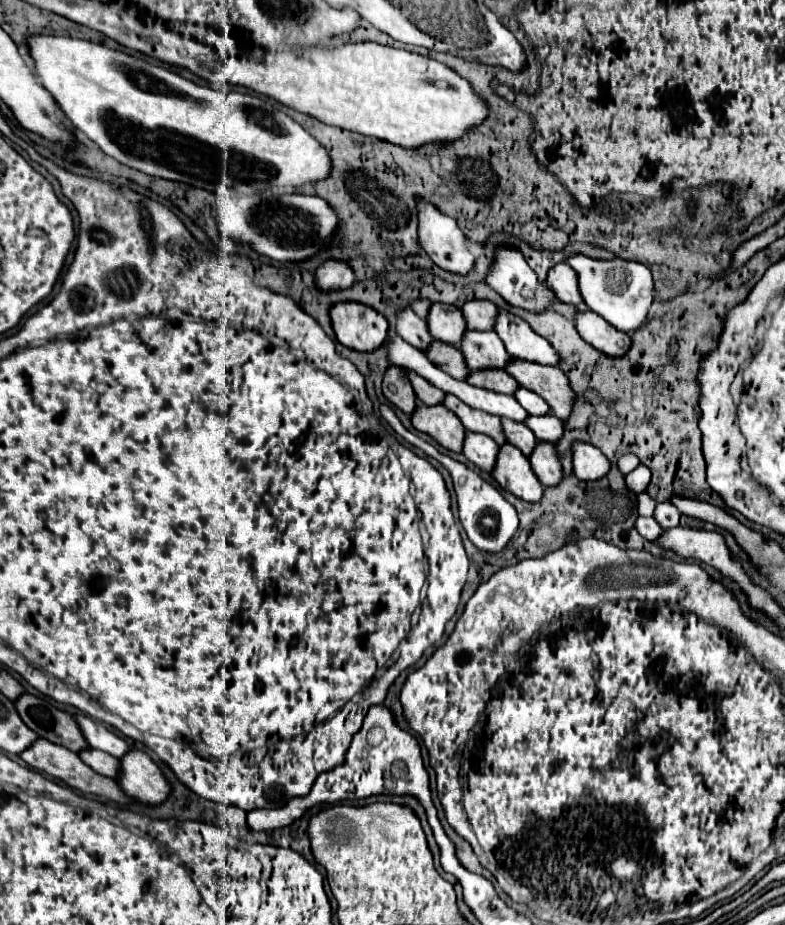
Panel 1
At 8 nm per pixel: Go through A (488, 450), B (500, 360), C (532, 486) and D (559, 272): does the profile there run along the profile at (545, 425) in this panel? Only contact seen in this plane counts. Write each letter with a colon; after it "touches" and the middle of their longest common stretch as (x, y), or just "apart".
A: apart
B: apart
C: apart
D: apart

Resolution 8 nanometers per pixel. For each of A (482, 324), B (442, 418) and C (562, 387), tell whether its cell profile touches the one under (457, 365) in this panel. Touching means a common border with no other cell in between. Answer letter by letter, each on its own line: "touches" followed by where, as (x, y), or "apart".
A: apart
B: apart
C: apart

